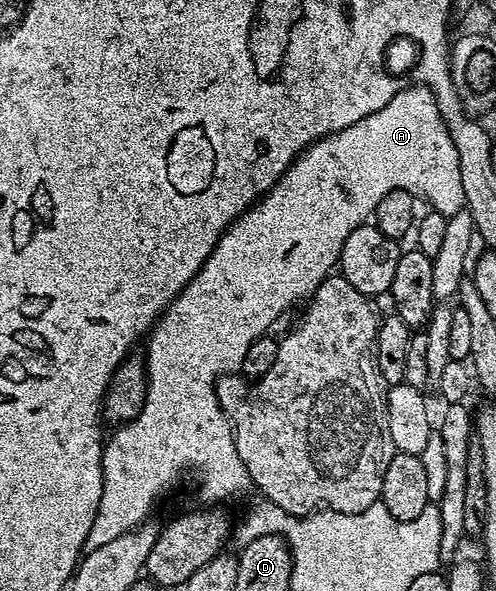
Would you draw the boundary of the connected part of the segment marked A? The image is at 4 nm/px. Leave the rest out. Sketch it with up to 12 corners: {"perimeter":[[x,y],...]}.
{"perimeter":[[410,84],[306,147],[148,335],[95,531],[251,489],[223,376],[393,190],[466,205]]}

